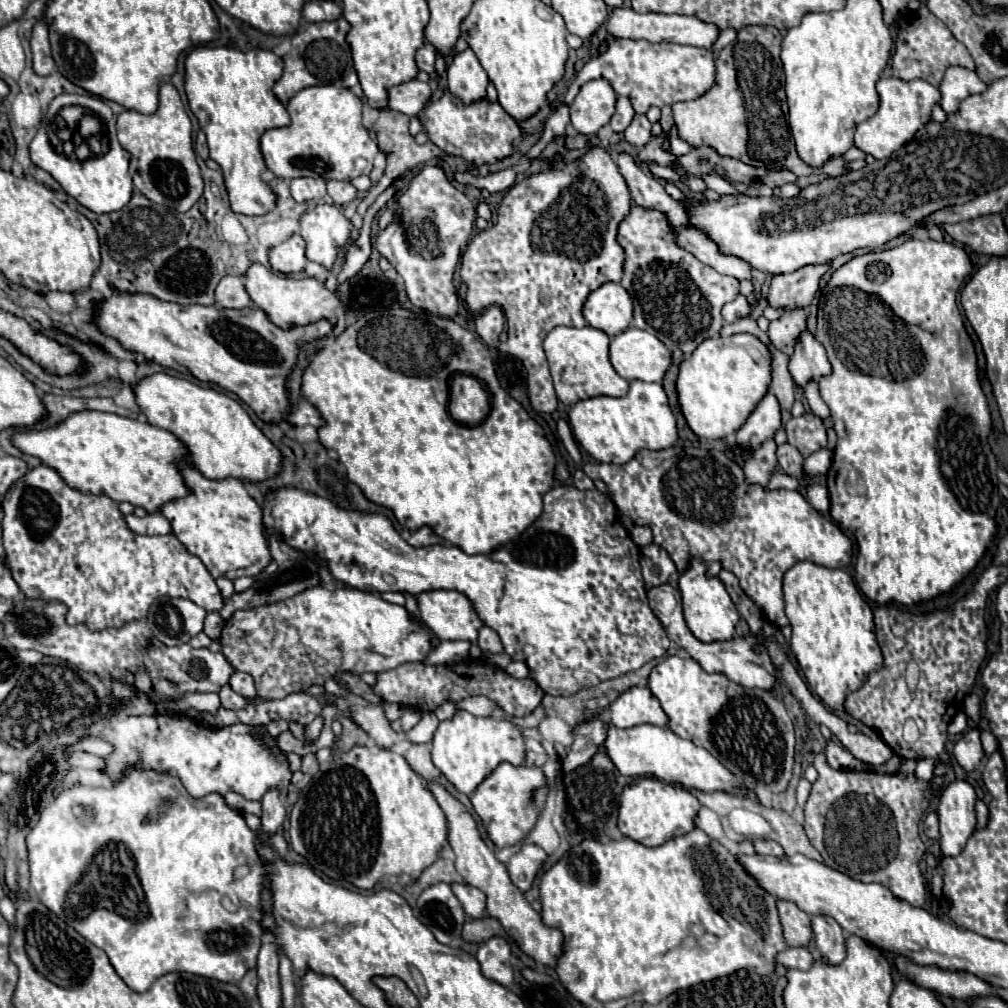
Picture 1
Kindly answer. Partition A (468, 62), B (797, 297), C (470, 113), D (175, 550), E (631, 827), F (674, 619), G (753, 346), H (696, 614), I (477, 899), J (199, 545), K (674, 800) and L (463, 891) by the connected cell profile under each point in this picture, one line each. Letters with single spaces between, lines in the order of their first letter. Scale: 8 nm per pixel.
A
B
C
D
E K
F
G
H
I L
J

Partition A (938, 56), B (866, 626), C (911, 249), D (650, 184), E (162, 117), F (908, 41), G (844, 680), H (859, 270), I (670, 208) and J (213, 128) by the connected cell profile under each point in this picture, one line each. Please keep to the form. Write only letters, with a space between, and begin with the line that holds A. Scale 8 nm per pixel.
A F
B G
C H
D I
E
J

